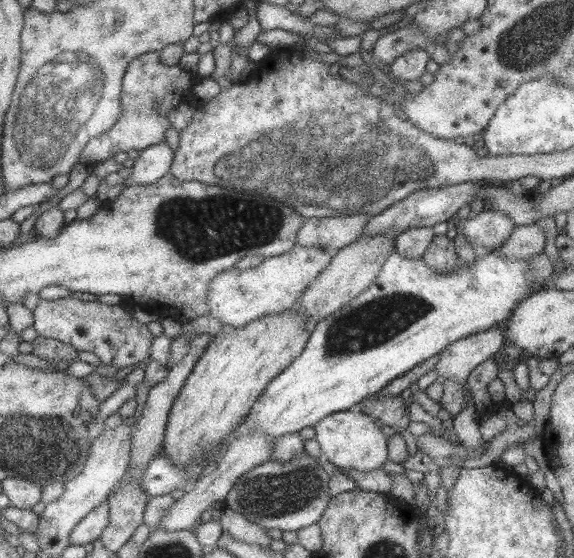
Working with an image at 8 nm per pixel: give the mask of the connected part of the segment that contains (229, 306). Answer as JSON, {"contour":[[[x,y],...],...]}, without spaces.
{"contour":[[[296,245],[288,252],[266,257],[259,267],[240,271],[236,266],[218,275],[209,286],[208,304],[210,305],[213,325],[225,323],[239,327],[255,318],[270,313],[279,313],[295,308],[309,284],[330,263],[333,252],[315,246]]]}

